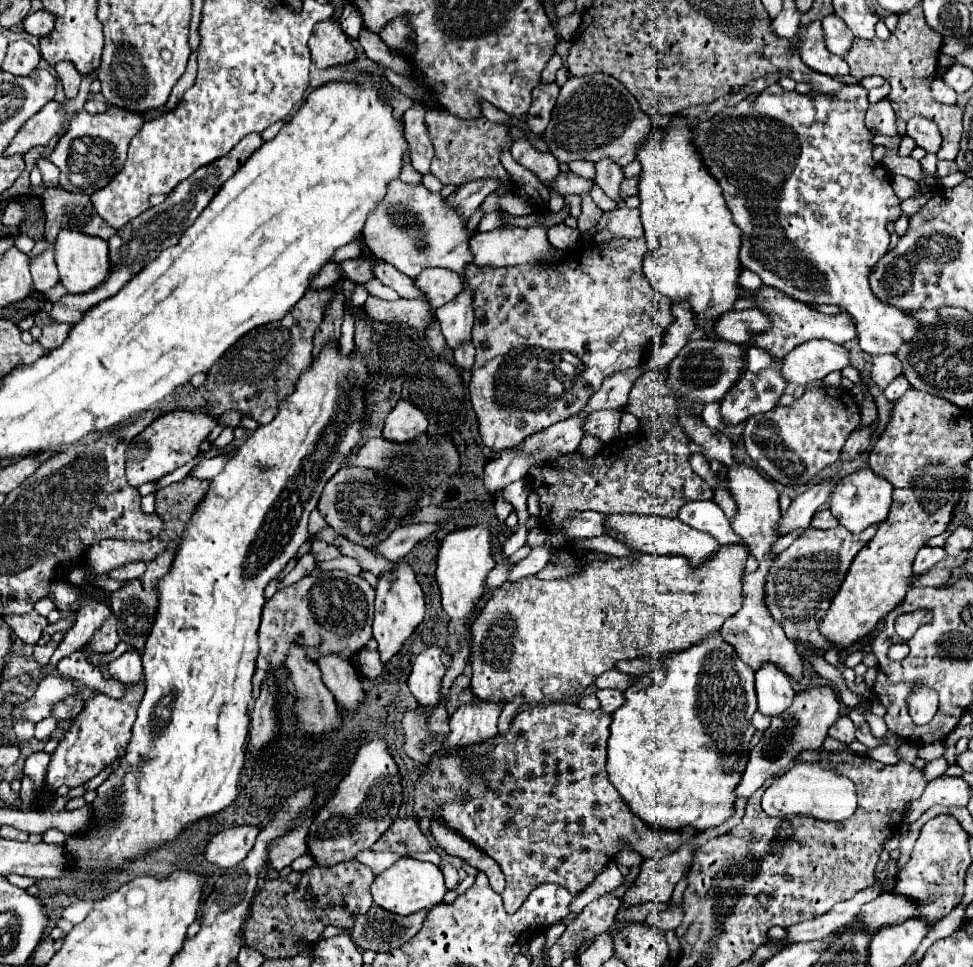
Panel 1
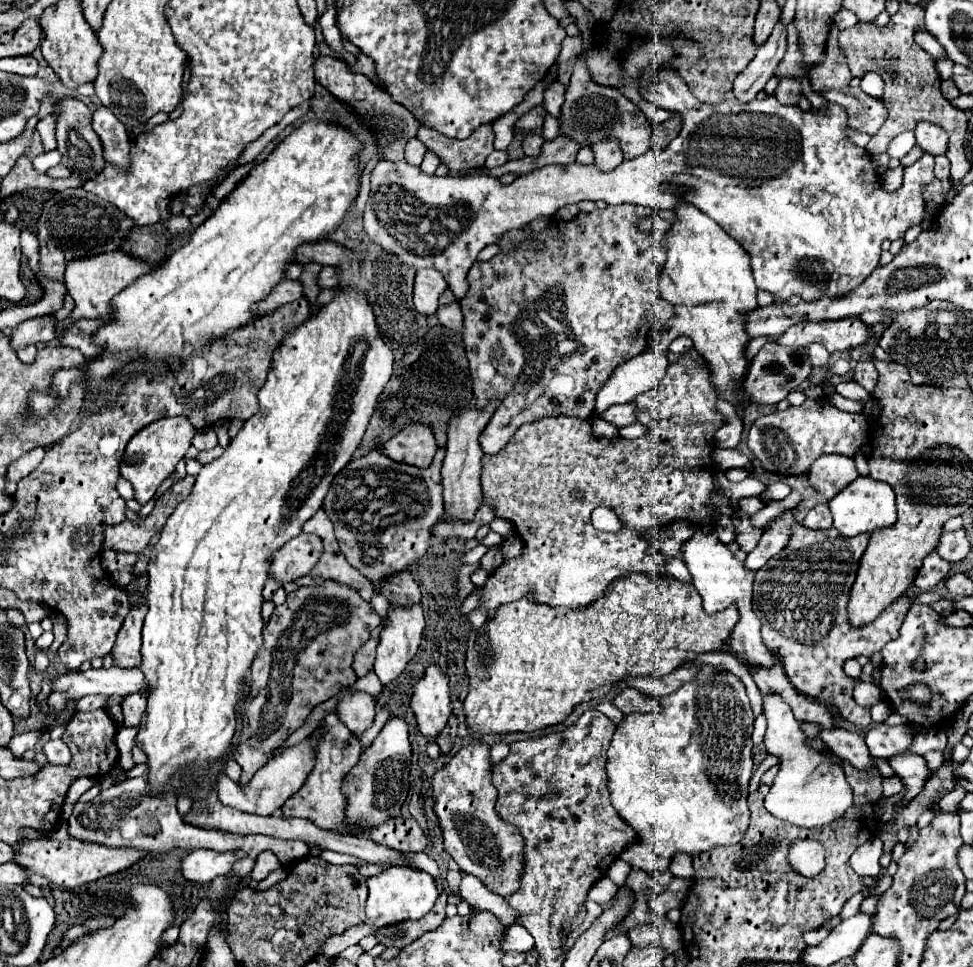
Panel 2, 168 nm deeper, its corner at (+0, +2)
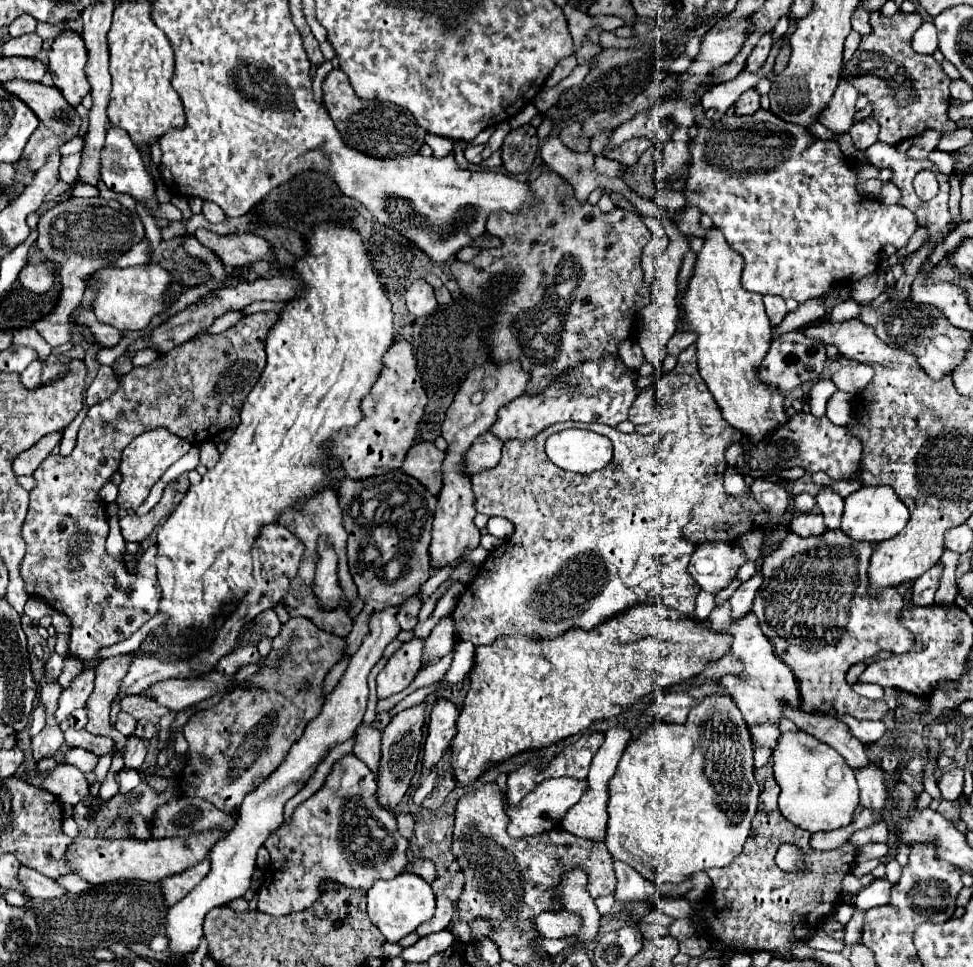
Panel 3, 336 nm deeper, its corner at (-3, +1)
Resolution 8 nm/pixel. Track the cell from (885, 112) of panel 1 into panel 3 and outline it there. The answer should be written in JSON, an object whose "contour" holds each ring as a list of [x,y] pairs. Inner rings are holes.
{"contour":[[[867,118],[867,120],[859,122],[859,124],[853,124],[851,138],[853,138],[855,148],[867,150],[867,146],[871,146],[871,144],[877,142],[877,132],[879,132],[879,126],[875,124],[873,118]]]}

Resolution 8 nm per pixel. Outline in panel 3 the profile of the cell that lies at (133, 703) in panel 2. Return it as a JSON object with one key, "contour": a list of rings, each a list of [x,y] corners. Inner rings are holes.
{"contour":[[[129,736],[127,738],[127,750],[123,754],[125,760],[125,768],[129,770],[139,770],[143,760],[145,760],[145,746],[143,740],[139,740],[137,736]]]}

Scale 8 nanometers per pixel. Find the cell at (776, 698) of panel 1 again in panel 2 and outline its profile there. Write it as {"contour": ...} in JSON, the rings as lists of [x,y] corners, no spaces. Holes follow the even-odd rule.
{"contour":[[[766,693],[762,695],[762,699],[764,699],[762,705],[764,717],[768,719],[764,745],[768,753],[778,755],[782,761],[782,767],[774,777],[770,793],[766,795],[766,803],[764,803],[766,809],[774,817],[800,827],[824,827],[844,817],[854,803],[852,803],[852,789],[846,781],[842,767],[834,765],[820,751],[808,749],[804,745],[806,735],[800,731],[800,725],[794,719],[794,713],[790,705],[784,701],[784,697],[780,697],[778,693]]]}

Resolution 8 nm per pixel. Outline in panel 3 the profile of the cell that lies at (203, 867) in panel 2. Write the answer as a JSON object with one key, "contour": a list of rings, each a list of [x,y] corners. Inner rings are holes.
{"contour":[[[203,860],[203,862],[195,864],[193,868],[185,870],[183,874],[165,878],[161,882],[161,892],[163,892],[165,906],[173,906],[181,898],[185,898],[185,894],[191,892],[207,876],[207,872],[209,872],[209,860]]]}

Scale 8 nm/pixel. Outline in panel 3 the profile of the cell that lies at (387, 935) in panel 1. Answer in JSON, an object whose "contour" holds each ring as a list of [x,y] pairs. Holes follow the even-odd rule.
{"contour":[[[443,894],[441,898],[437,898],[437,912],[429,922],[423,922],[423,926],[419,926],[417,934],[419,936],[427,936],[431,932],[439,932],[445,930],[445,926],[451,922],[453,918],[453,902]]]}

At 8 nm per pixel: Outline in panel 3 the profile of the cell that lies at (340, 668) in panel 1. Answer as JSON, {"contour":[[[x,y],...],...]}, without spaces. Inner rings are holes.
{"contour":[[[371,724],[359,726],[353,754],[361,762],[365,762],[373,774],[377,774],[379,772],[379,758],[381,758],[381,732],[375,730]]]}

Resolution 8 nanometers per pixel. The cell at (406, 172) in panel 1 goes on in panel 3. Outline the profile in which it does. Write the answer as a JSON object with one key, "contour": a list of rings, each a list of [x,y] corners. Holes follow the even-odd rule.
{"contour":[[[335,68],[323,82],[323,102],[329,110],[335,128],[341,132],[341,138],[347,146],[373,156],[373,158],[397,158],[397,156],[413,156],[425,144],[425,130],[415,122],[409,110],[403,110],[391,102],[379,100],[361,100],[355,96],[347,74]]]}

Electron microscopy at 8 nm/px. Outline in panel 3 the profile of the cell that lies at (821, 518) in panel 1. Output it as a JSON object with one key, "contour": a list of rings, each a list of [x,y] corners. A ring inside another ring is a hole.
{"contour":[[[797,514],[793,516],[789,530],[807,538],[807,536],[819,536],[823,534],[827,528],[823,524],[823,516],[821,514]]]}

